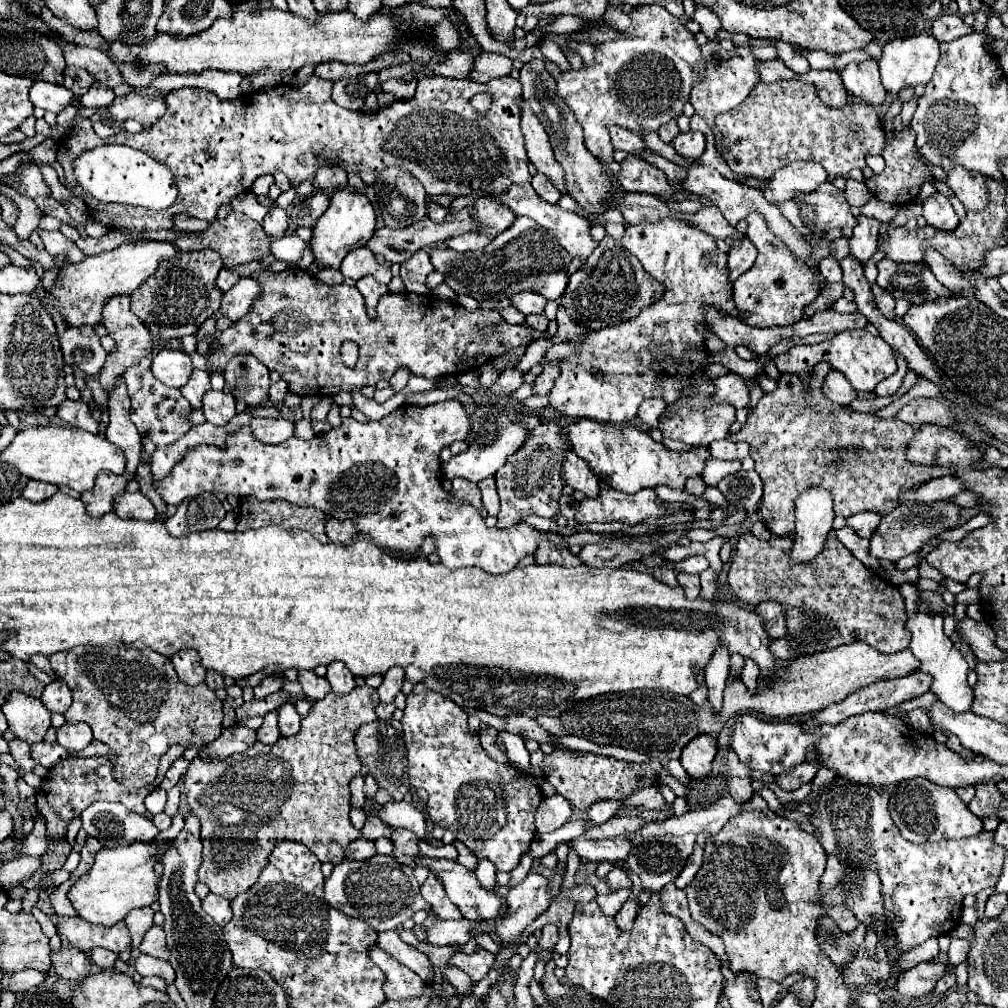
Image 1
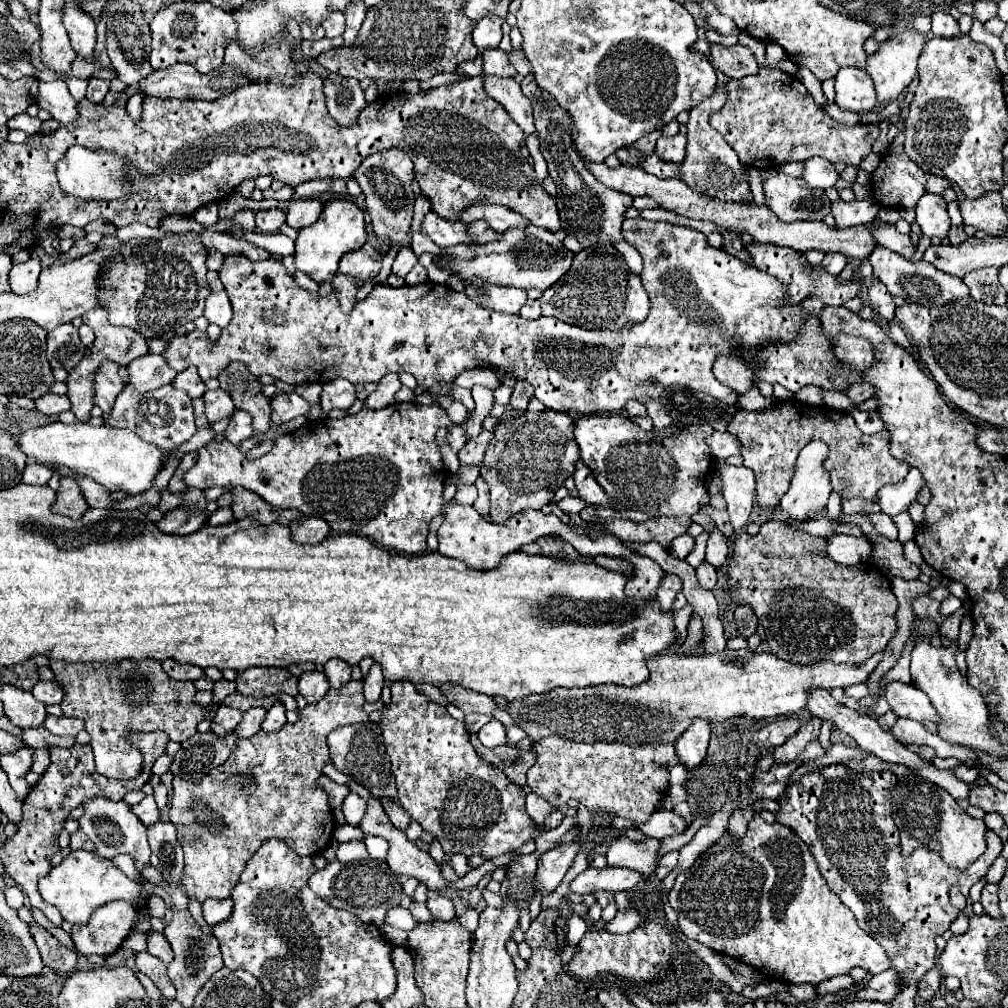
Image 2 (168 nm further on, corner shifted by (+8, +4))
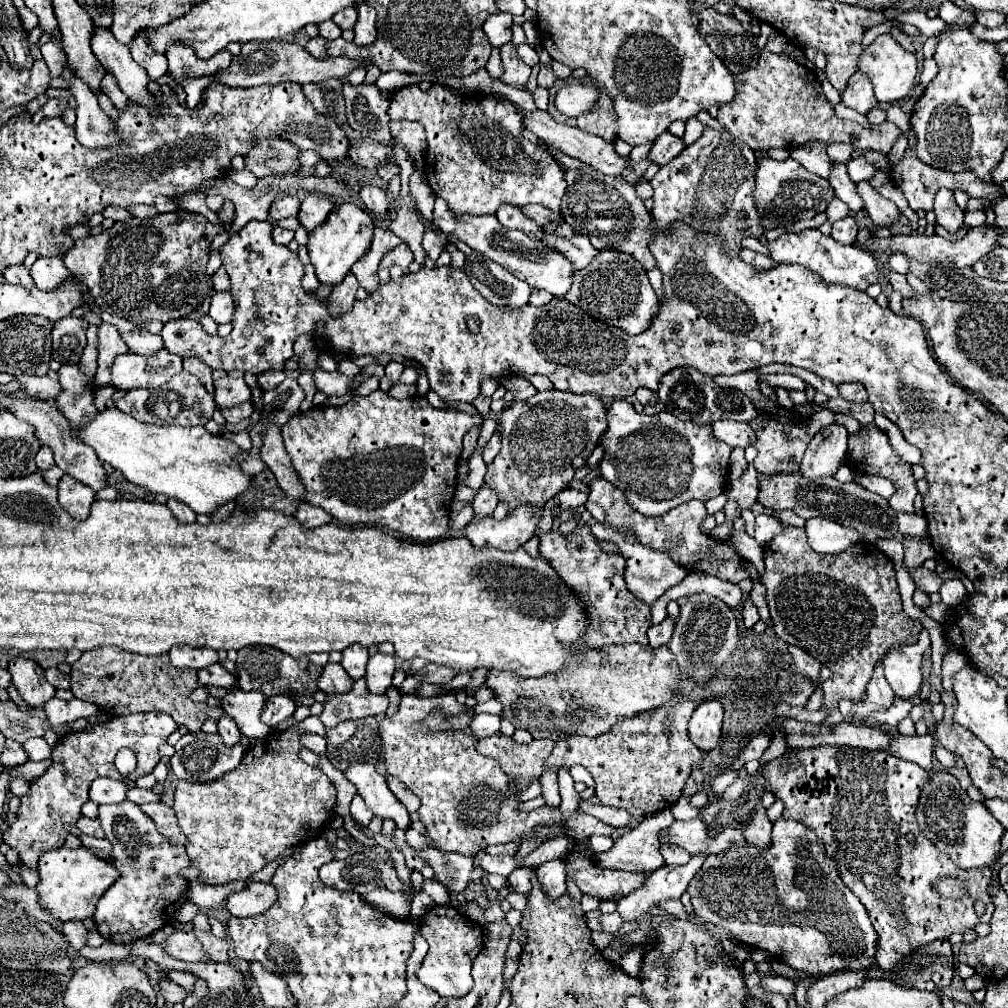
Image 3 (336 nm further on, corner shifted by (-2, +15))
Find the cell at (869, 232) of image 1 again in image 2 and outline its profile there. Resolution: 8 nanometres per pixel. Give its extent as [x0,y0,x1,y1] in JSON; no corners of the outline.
[832,199,880,227]

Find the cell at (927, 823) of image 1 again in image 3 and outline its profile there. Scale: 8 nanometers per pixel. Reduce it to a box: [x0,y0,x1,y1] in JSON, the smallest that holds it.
[916,772,1004,870]

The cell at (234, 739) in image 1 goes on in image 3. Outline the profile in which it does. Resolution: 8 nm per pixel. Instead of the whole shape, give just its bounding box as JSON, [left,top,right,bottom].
[170,732,246,784]

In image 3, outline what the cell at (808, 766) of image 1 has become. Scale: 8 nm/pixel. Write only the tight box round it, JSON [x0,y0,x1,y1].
[760,526,922,712]

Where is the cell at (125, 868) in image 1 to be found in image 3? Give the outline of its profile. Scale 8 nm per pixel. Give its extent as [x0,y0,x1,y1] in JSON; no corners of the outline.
[36,846,120,922]

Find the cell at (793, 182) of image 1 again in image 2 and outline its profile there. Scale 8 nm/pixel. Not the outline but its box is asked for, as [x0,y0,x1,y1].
[802,157,838,189]

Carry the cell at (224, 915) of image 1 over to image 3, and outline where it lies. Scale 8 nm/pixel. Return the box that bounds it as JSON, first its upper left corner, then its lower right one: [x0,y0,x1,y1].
[226,882,276,916]

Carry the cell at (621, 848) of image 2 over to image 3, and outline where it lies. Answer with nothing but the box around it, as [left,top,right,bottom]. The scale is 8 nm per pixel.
[660,818,746,856]

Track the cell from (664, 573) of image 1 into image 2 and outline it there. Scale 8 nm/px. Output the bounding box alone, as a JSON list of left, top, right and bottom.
[656,573,682,611]

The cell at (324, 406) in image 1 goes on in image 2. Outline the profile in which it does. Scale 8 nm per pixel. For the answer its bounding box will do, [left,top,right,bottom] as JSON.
[272,393,312,423]

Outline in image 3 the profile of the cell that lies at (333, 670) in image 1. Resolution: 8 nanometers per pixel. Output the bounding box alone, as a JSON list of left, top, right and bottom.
[342,644,368,680]

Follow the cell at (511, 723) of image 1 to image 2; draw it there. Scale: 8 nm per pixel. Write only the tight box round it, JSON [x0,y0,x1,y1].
[442,685,498,719]

